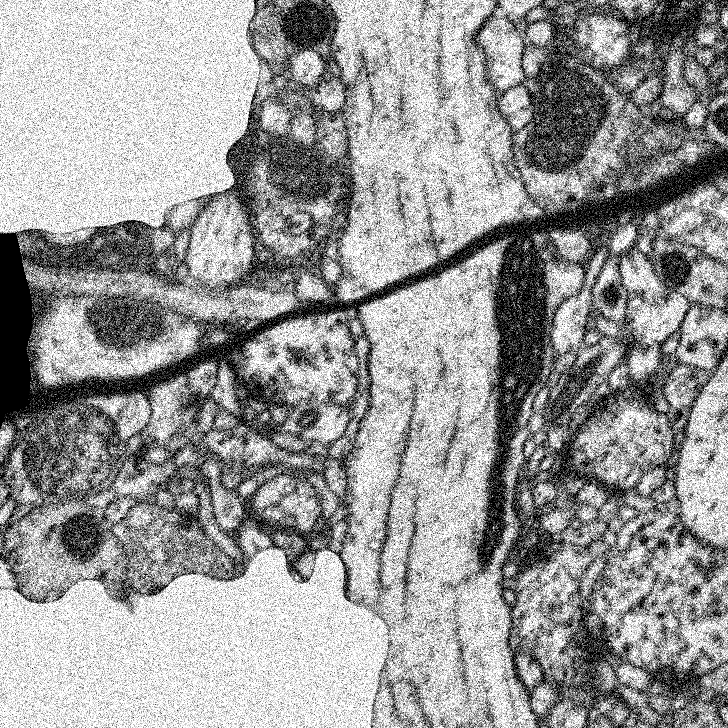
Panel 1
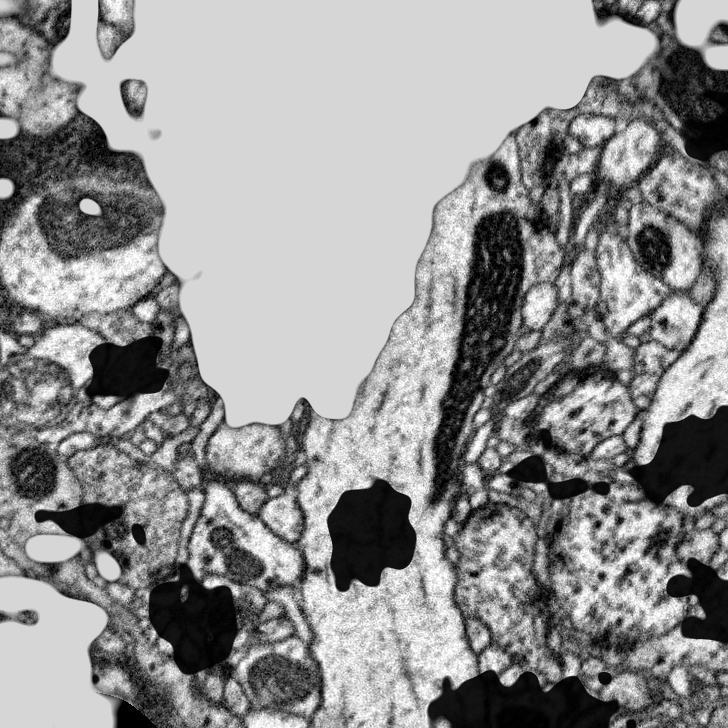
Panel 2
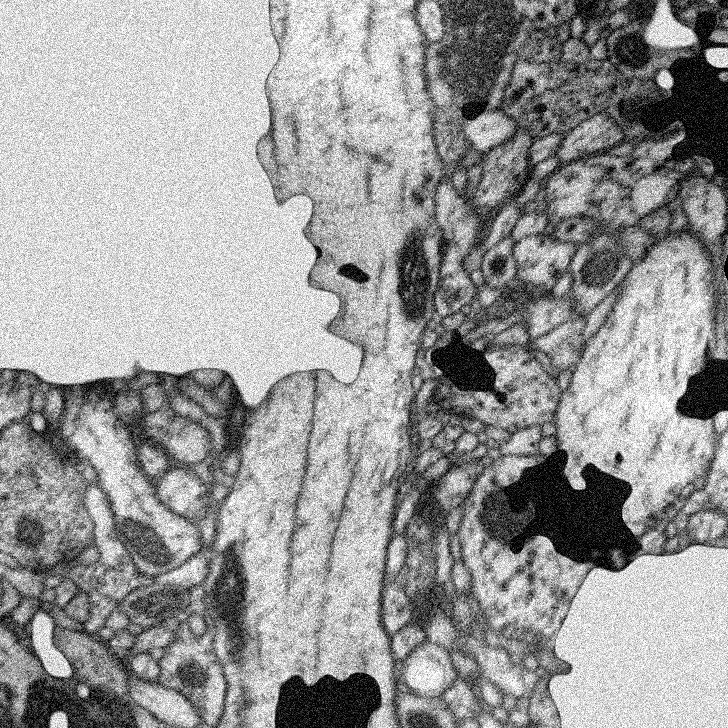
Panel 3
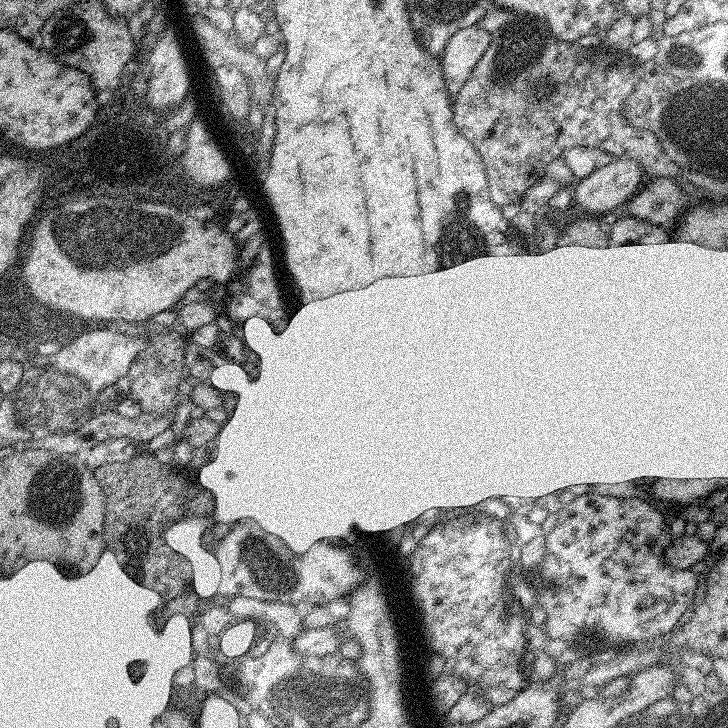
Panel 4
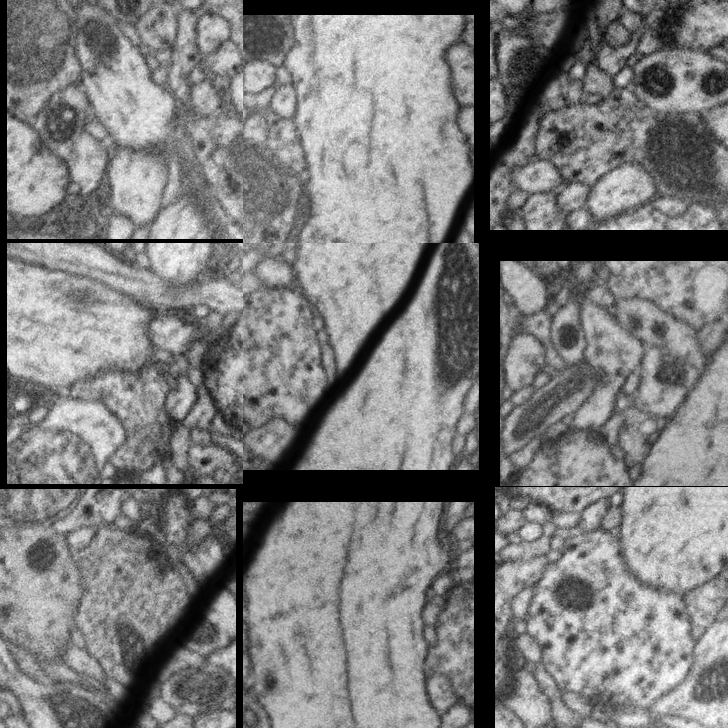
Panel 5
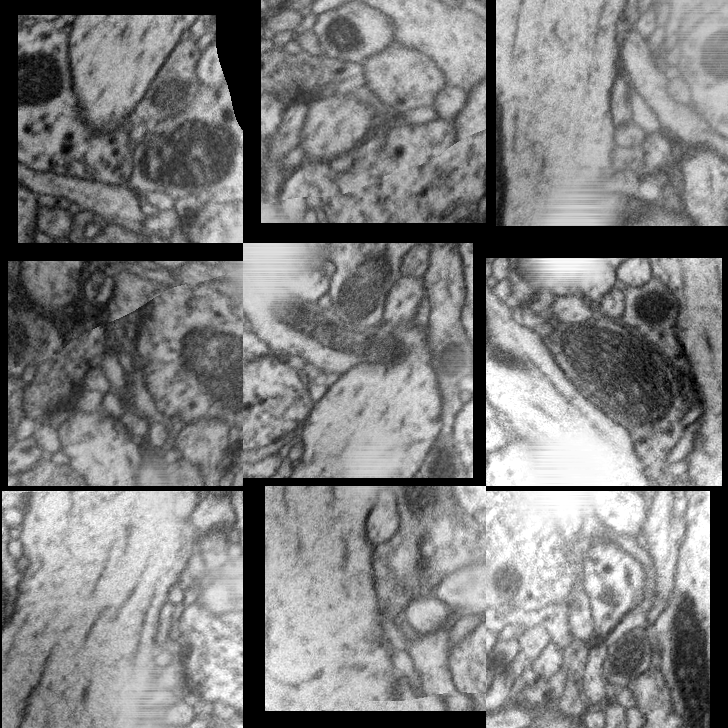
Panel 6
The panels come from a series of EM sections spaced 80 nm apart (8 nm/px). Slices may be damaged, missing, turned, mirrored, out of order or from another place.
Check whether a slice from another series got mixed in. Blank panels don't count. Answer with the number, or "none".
none

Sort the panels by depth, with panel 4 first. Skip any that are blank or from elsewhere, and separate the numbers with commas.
4, 2, 1, 5, 3, 6

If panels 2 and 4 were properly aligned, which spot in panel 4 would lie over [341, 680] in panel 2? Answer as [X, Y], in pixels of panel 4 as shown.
[391, 687]

